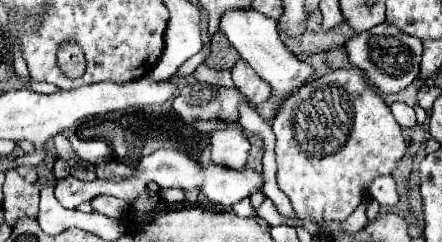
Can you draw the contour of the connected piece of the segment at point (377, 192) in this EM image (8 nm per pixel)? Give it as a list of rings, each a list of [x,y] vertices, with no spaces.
[[[389,175],[373,179],[373,185],[369,185],[369,195],[375,201],[379,201],[379,205],[385,205],[385,207],[393,207],[399,201],[397,189],[395,189],[395,181]]]

